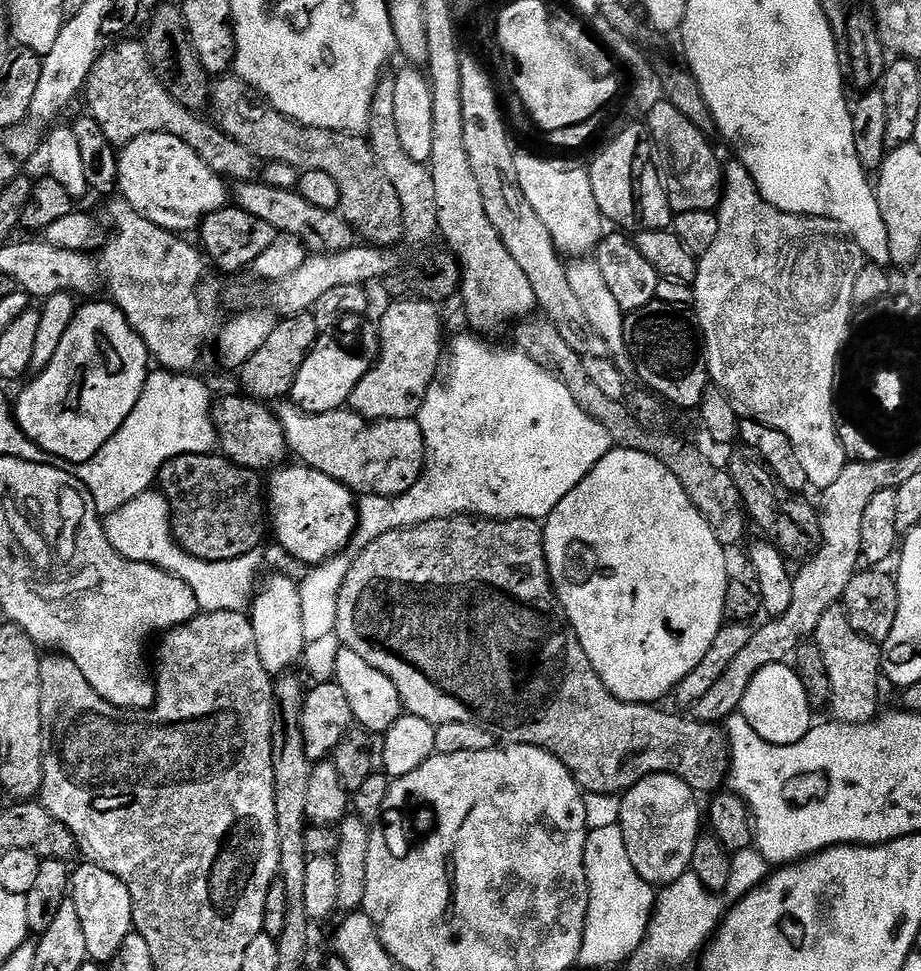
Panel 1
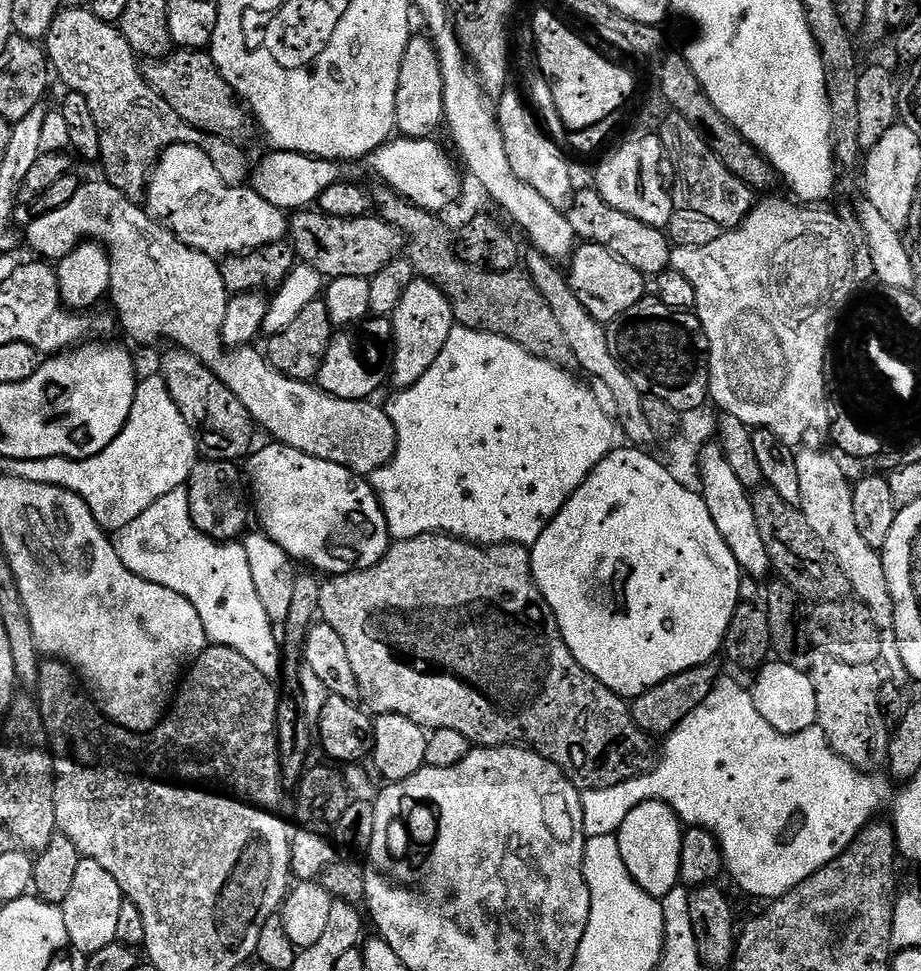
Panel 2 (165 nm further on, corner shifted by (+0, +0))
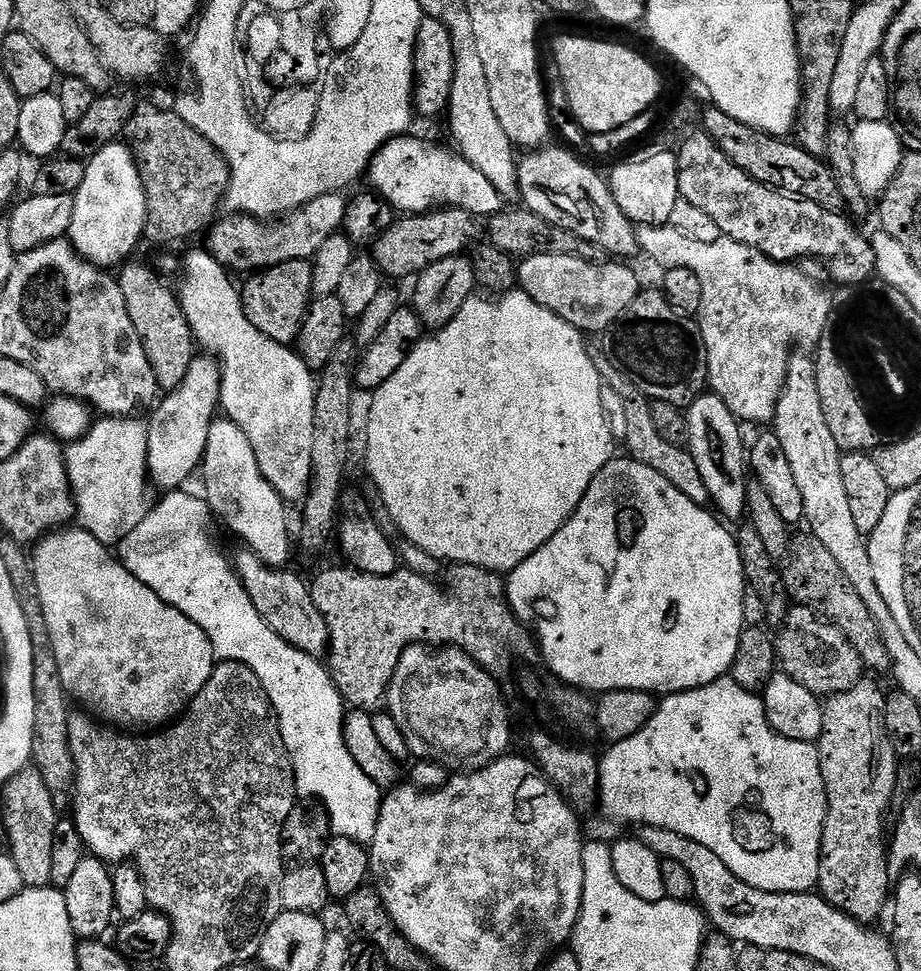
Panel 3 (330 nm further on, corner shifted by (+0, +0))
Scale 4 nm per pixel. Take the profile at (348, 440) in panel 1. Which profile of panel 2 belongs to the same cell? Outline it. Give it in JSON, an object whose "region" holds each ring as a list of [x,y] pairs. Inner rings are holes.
{"region":[[[100,178],[93,184],[84,182],[81,183],[78,194],[74,194],[74,198],[66,202],[66,206],[58,206],[58,210],[40,212],[37,217],[28,228],[28,244],[40,255],[37,257],[48,262],[58,262],[81,242],[95,242],[109,249],[112,258],[112,281],[108,287],[108,296],[116,307],[115,315],[118,317],[119,325],[121,322],[124,326],[125,334],[140,344],[169,340],[169,345],[194,354],[194,358],[201,360],[236,395],[238,402],[246,406],[253,421],[263,431],[265,428],[273,441],[304,451],[314,458],[348,467],[350,471],[367,478],[394,458],[394,422],[390,422],[387,411],[381,405],[379,408],[378,405],[372,404],[376,402],[368,400],[343,400],[324,392],[315,383],[292,380],[274,370],[274,366],[268,363],[265,353],[261,349],[259,352],[256,346],[234,348],[227,352],[224,336],[220,331],[222,322],[226,322],[226,306],[230,293],[220,273],[220,264],[213,257],[186,246],[174,233],[168,232],[161,224],[151,220],[143,207],[137,201],[126,198],[122,190],[114,190],[114,186]]]}

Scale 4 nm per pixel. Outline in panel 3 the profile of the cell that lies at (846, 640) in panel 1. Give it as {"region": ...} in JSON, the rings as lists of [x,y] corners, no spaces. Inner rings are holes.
{"region":[[[861,682],[855,684],[850,690],[840,692],[836,696],[827,697],[826,703],[823,705],[824,717],[822,718],[822,734],[818,741],[820,750],[820,770],[824,789],[826,790],[826,798],[828,799],[828,813],[826,814],[826,822],[822,830],[822,842],[820,843],[820,878],[818,881],[819,895],[823,896],[828,903],[835,906],[840,912],[852,916],[859,924],[872,926],[880,915],[885,915],[886,905],[890,900],[890,880],[888,884],[888,864],[890,868],[889,849],[886,847],[886,832],[884,836],[884,815],[888,812],[888,806],[892,802],[892,794],[896,794],[898,790],[898,757],[894,746],[890,742],[890,738],[886,734],[886,726],[884,725],[884,697],[883,691],[879,692],[872,684]]]}

